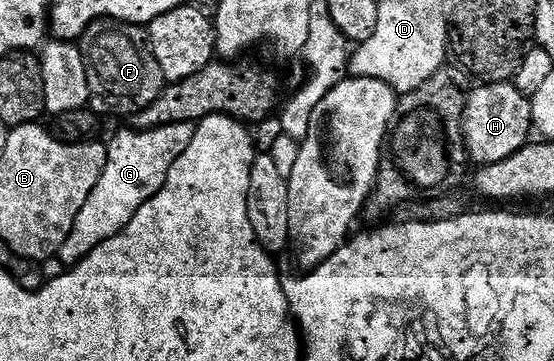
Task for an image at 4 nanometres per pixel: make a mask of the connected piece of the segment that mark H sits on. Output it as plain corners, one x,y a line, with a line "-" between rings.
513,81
487,82
478,84
466,95
466,107
462,113
462,141
469,161
475,167
484,167
506,160
516,152
520,152
531,141
530,132
535,129
531,99
519,92

